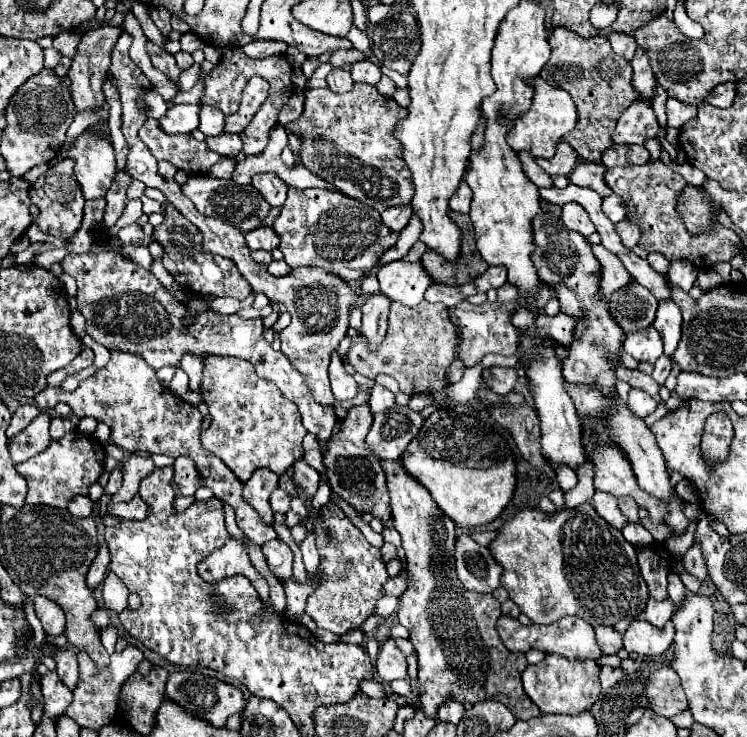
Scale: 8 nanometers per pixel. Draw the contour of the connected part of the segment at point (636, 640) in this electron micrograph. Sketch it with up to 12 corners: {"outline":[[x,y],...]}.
{"outline":[[635,620],[623,634],[627,652],[661,656],[675,636],[673,622],[653,628]]}

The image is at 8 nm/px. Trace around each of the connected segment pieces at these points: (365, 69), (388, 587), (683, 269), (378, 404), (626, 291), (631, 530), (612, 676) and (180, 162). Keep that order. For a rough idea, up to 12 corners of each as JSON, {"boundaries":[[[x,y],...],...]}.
{"boundaries":[[[363,60],[353,64],[355,82],[375,86],[381,80],[381,70]],[[403,560],[401,572],[385,582],[387,596],[401,596],[409,586],[409,572]],[[673,260],[667,278],[685,292],[699,270],[689,260]],[[373,386],[369,408],[373,414],[395,404],[393,392]],[[637,282],[609,296],[625,332],[655,320],[657,298]],[[641,524],[621,530],[625,540],[637,548],[655,544]],[[601,668],[601,686],[603,688],[615,686],[625,678],[625,670]],[[145,120],[139,138],[157,160],[189,176],[221,160],[191,134],[169,136]]]}

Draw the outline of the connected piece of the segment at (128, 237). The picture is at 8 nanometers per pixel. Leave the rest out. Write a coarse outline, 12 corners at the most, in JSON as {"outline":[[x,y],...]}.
{"outline":[[131,224],[119,230],[123,244],[147,246],[147,236],[139,224]]}

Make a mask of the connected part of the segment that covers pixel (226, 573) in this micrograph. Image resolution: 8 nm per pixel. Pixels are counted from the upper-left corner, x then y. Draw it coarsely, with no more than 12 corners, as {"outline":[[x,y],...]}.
{"outline":[[229,540],[199,564],[205,582],[235,574],[255,586],[263,600],[269,584],[253,568],[247,546]]}

